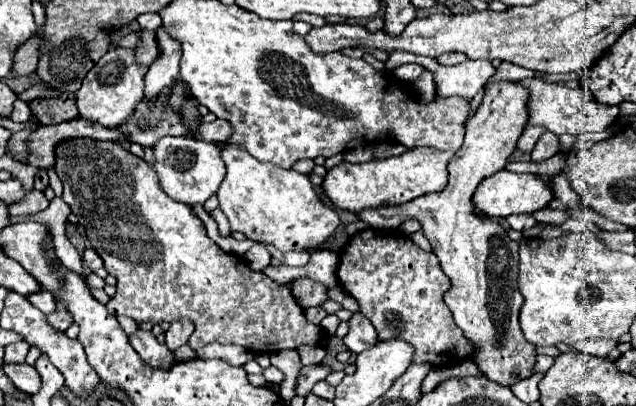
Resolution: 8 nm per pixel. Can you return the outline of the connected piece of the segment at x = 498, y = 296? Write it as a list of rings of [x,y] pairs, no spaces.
[[[513,82],[489,84],[483,102],[477,108],[477,114],[467,122],[463,146],[455,152],[453,160],[449,162],[449,184],[441,192],[421,196],[417,200],[411,200],[409,204],[389,206],[389,208],[373,208],[373,210],[365,210],[359,214],[361,220],[365,220],[369,226],[373,226],[377,230],[397,230],[399,224],[403,222],[403,218],[415,218],[421,222],[423,234],[431,242],[431,248],[437,254],[443,272],[453,282],[453,288],[445,294],[445,304],[453,312],[455,324],[477,346],[473,360],[477,362],[477,366],[489,380],[505,384],[505,386],[511,386],[513,382],[531,376],[529,370],[535,364],[535,346],[529,344],[521,336],[521,328],[519,328],[519,312],[521,312],[521,304],[523,304],[523,296],[521,296],[519,284],[517,284],[519,244],[507,236],[507,230],[501,224],[489,220],[483,214],[477,214],[475,208],[471,206],[471,196],[473,196],[477,184],[483,178],[501,170],[505,166],[509,154],[515,150],[515,142],[527,124],[527,106],[525,104],[527,104],[525,88],[521,88]]]

